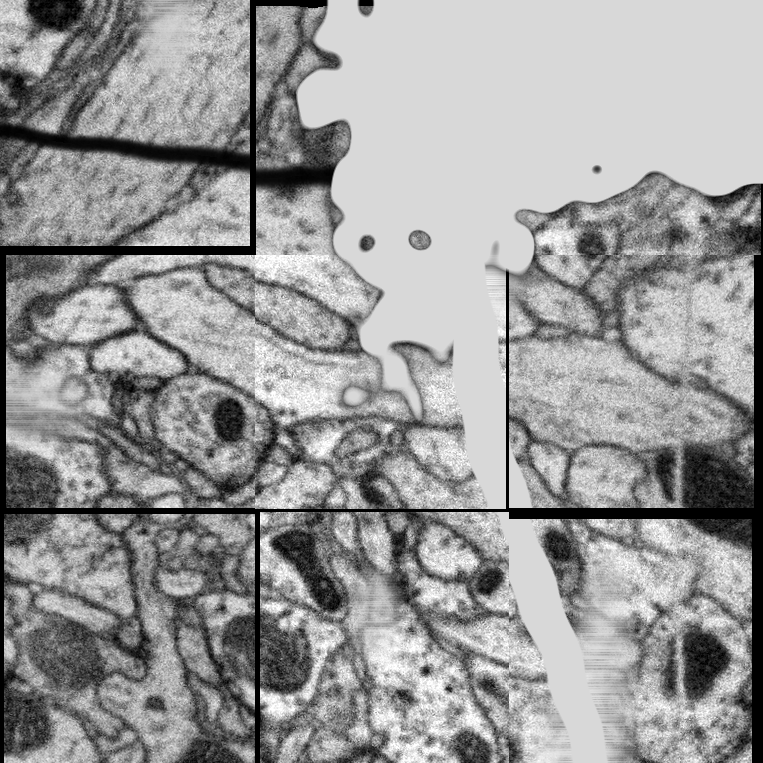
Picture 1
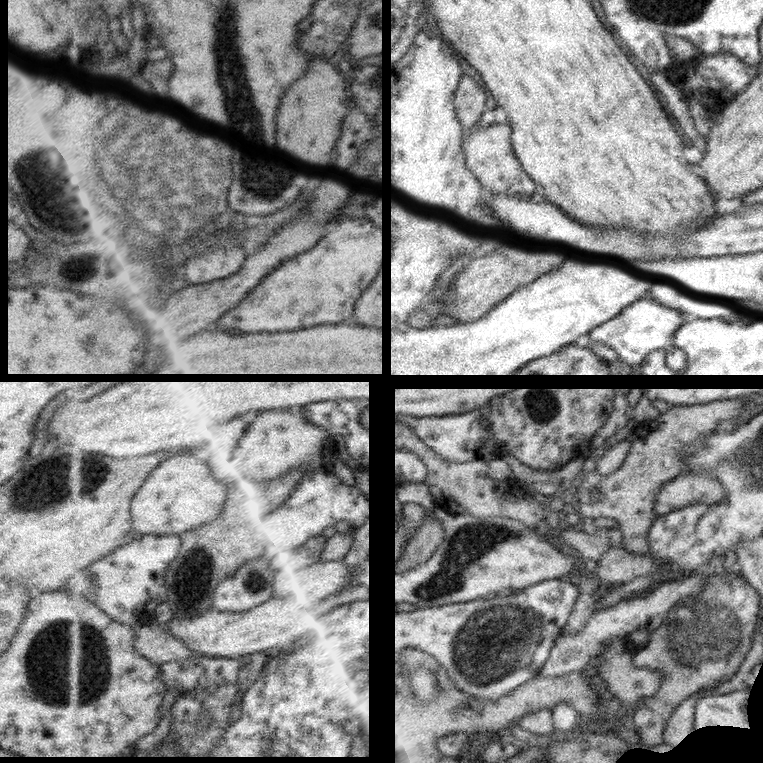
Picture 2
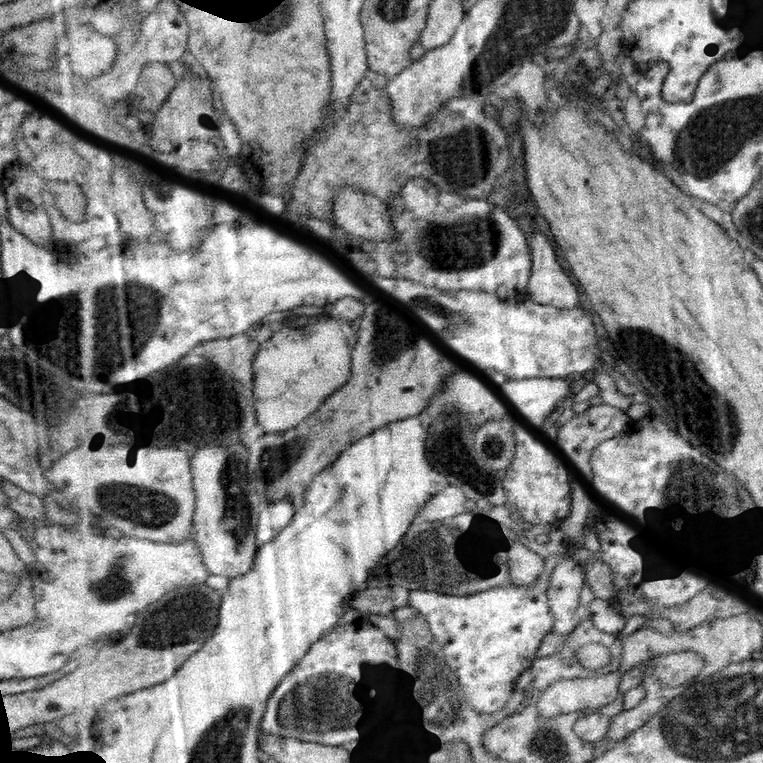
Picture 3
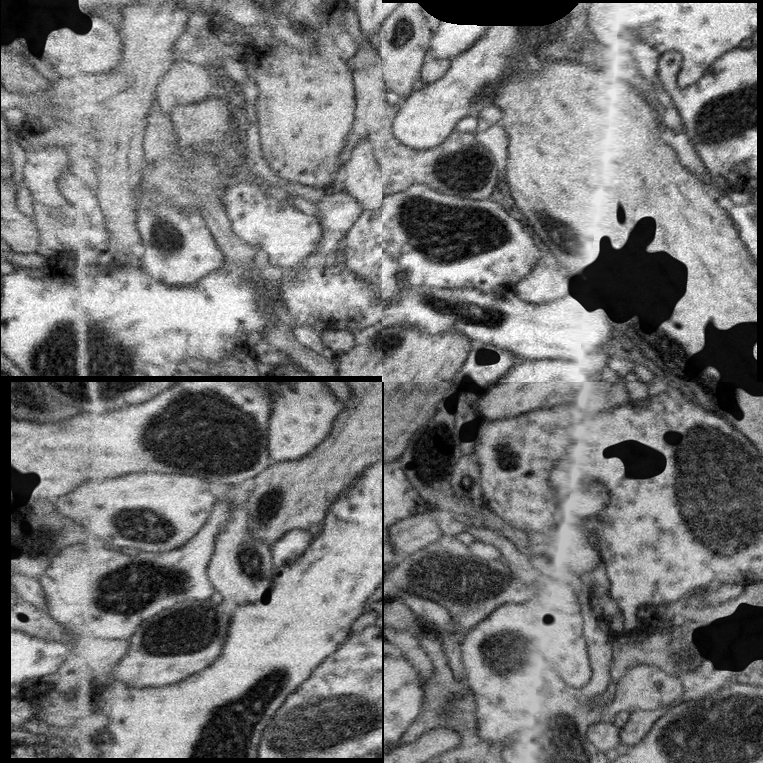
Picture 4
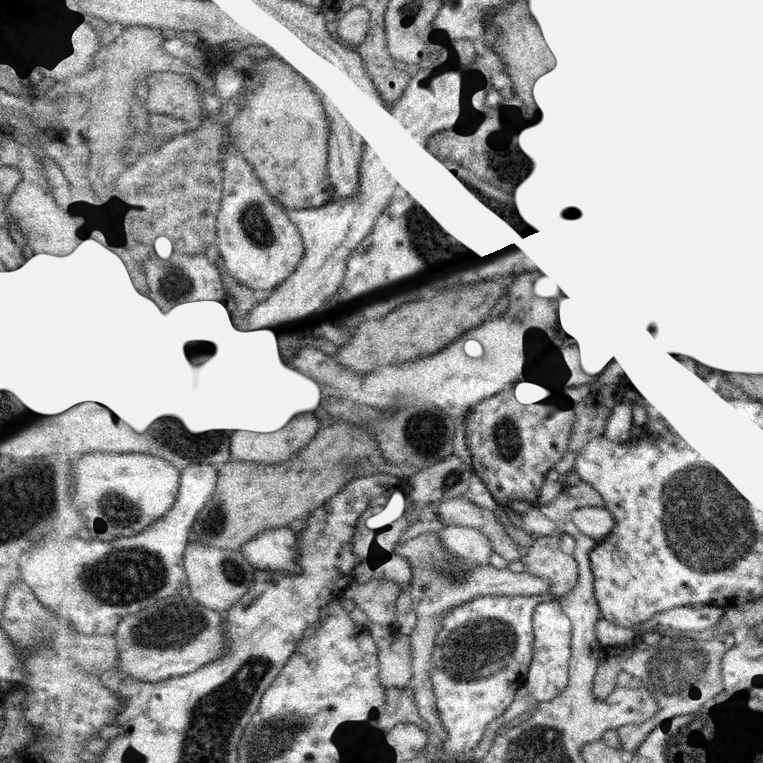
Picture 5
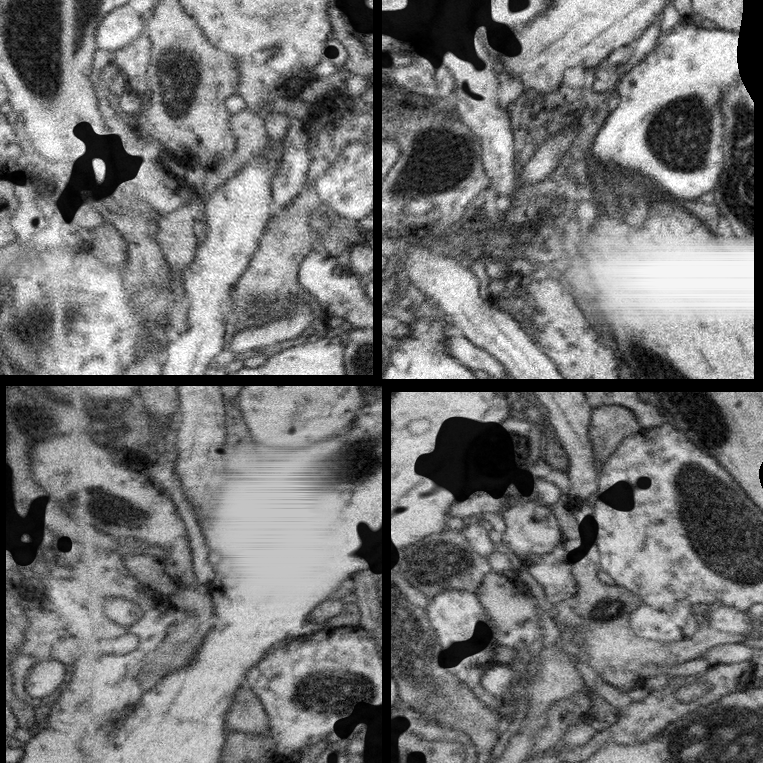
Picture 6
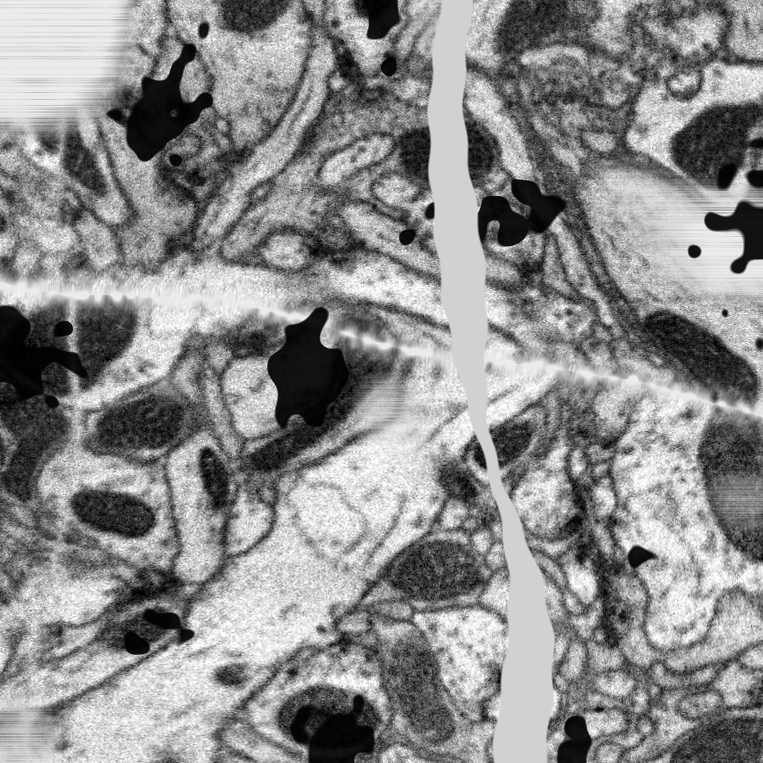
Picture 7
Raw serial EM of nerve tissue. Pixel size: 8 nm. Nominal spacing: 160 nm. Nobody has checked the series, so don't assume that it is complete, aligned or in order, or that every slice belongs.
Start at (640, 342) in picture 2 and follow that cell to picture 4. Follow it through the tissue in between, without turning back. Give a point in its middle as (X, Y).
(543, 383)

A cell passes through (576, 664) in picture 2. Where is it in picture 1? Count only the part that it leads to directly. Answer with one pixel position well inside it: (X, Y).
(100, 621)

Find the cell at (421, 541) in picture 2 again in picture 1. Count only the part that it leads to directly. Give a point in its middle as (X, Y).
(357, 591)

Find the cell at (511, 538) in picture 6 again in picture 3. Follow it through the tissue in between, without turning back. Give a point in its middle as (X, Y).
(538, 481)

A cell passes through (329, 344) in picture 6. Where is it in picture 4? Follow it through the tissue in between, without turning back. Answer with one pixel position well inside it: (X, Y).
(304, 408)

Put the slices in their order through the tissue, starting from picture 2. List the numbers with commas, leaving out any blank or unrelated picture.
2, 1, 5, 4, 3, 7, 6

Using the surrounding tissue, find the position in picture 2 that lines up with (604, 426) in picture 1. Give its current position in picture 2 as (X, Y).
(159, 435)

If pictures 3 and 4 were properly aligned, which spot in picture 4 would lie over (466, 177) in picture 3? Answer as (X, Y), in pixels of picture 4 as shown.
(458, 183)

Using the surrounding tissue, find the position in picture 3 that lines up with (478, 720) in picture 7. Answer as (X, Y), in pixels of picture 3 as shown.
(486, 697)

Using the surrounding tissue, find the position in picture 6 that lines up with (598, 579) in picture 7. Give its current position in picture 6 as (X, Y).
(580, 588)

